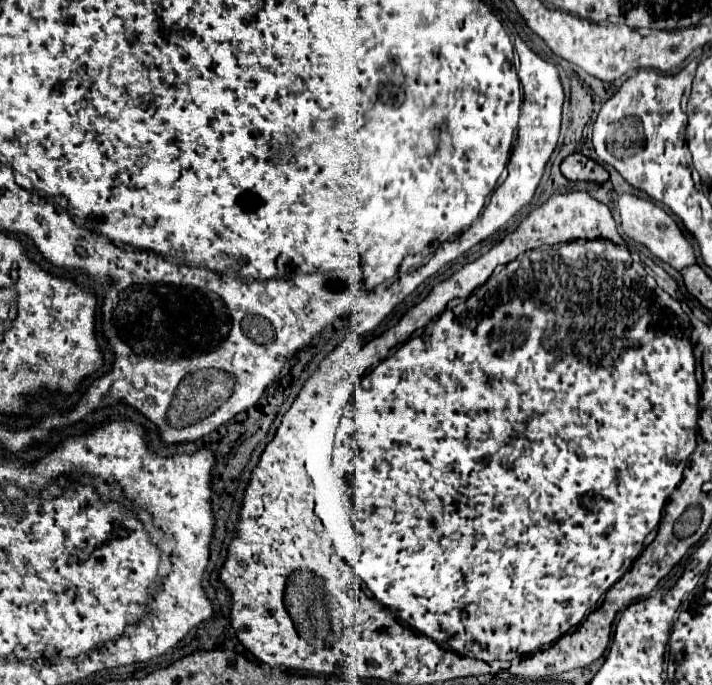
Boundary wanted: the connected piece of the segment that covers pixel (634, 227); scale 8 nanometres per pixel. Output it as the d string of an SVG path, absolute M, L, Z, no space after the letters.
M624 193L624 195L618 197L618 211L620 211L620 221L622 221L624 233L632 241L644 245L654 257L662 259L664 263L672 265L678 271L688 267L688 265L692 265L692 263L696 263L692 245L686 241L686 237L682 235L680 227L676 225L676 221L660 205L652 203L648 199L636 197L632 193Z

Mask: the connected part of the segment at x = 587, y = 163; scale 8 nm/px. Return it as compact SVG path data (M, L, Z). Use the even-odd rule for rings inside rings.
M572 153L562 161L562 173L570 181L594 181L604 183L608 179L608 171L596 161L584 157L582 153Z

